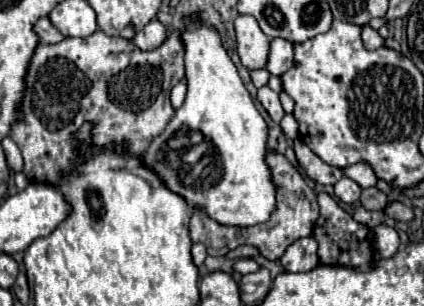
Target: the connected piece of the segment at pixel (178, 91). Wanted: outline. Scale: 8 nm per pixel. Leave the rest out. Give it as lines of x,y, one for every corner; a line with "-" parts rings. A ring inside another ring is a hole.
179,81
179,83
173,87
173,91
171,91
171,103
173,103
175,109
179,109
179,107
183,105
183,101
185,101
185,91
187,91
185,81

